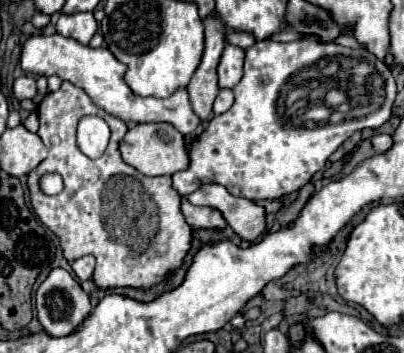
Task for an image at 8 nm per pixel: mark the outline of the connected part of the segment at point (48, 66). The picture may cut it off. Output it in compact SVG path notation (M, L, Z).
M35 34L23 44L21 52L21 68L31 74L57 74L61 80L67 80L87 92L95 106L105 110L107 114L127 122L127 124L141 124L141 122L169 122L173 124L183 136L191 134L199 126L199 118L195 116L189 96L185 88L179 88L169 98L141 98L135 96L133 90L125 84L123 76L127 66L119 62L107 48L89 48L79 44L77 40L65 38L61 34Z

